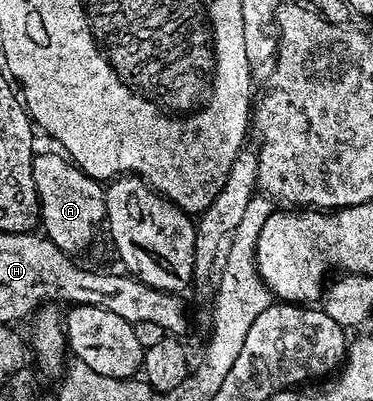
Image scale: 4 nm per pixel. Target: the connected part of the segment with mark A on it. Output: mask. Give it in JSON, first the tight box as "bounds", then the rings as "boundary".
{"bounds":[33,151,105,255],"boundary":[[[57,151],[35,153],[33,181],[36,182],[39,217],[43,233],[66,255],[79,255],[92,242],[96,230],[105,221],[105,187],[92,179]]]}

